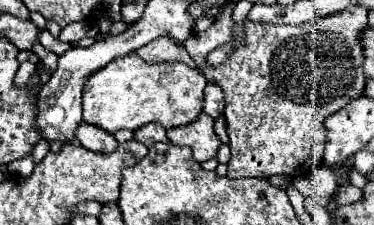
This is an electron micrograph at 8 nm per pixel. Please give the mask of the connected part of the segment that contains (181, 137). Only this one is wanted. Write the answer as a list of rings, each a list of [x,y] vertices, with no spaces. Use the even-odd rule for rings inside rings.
[[[200,114],[200,118],[192,124],[168,130],[166,136],[176,146],[190,146],[196,162],[214,158],[222,144],[214,132],[214,120],[208,114]]]

